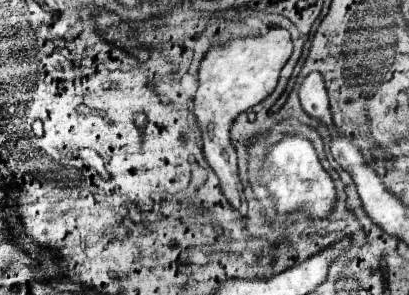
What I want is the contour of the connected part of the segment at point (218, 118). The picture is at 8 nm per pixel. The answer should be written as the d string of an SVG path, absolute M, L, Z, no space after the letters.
M270 28L268 34L256 38L230 40L226 46L212 46L202 62L210 62L210 72L200 76L198 92L194 98L194 116L202 130L202 150L220 180L220 190L234 210L246 216L246 198L244 188L238 176L236 150L230 140L230 126L238 114L250 110L264 98L268 98L276 84L280 70L292 56L290 32L284 28Z

